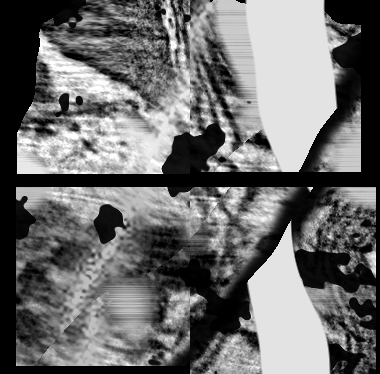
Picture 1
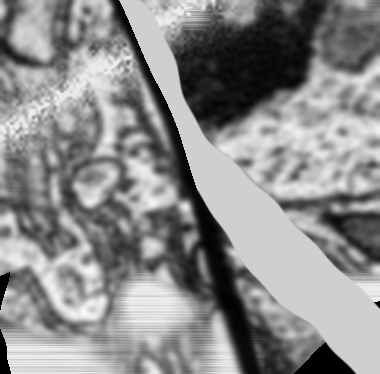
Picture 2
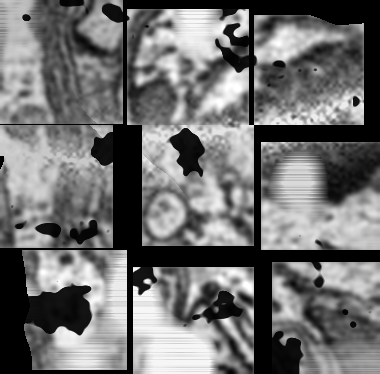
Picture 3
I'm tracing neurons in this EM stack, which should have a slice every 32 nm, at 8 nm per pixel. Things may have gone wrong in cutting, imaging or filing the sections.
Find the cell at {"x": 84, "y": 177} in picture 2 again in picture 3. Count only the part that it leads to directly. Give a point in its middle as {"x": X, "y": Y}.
{"x": 167, "y": 215}

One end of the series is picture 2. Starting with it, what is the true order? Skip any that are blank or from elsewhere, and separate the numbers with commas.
2, 3, 1

